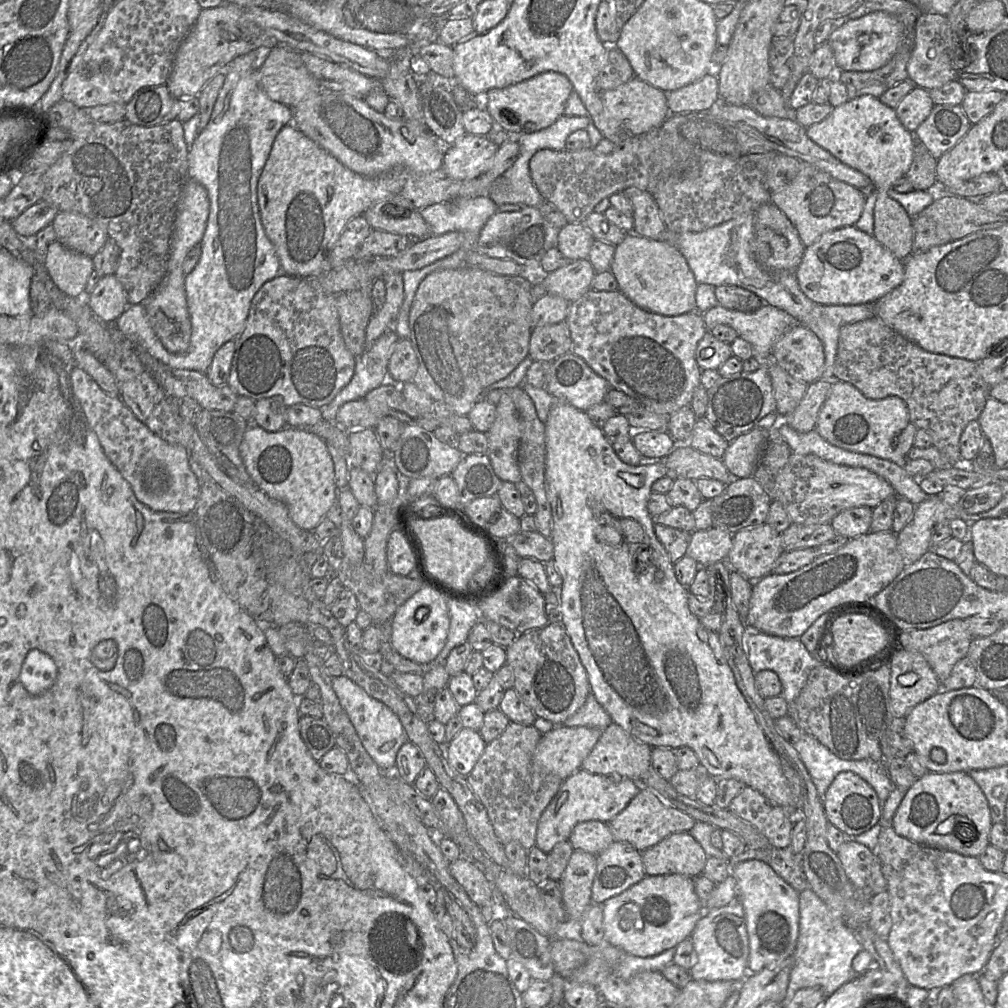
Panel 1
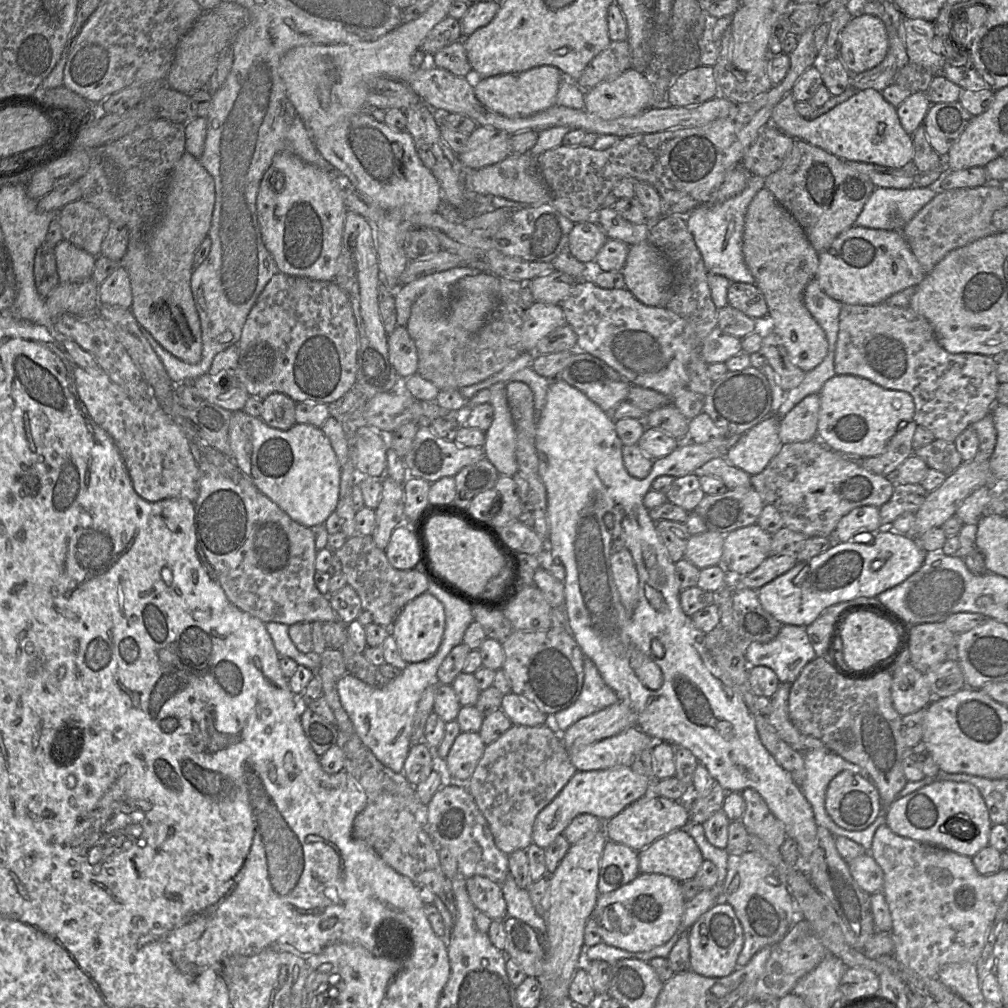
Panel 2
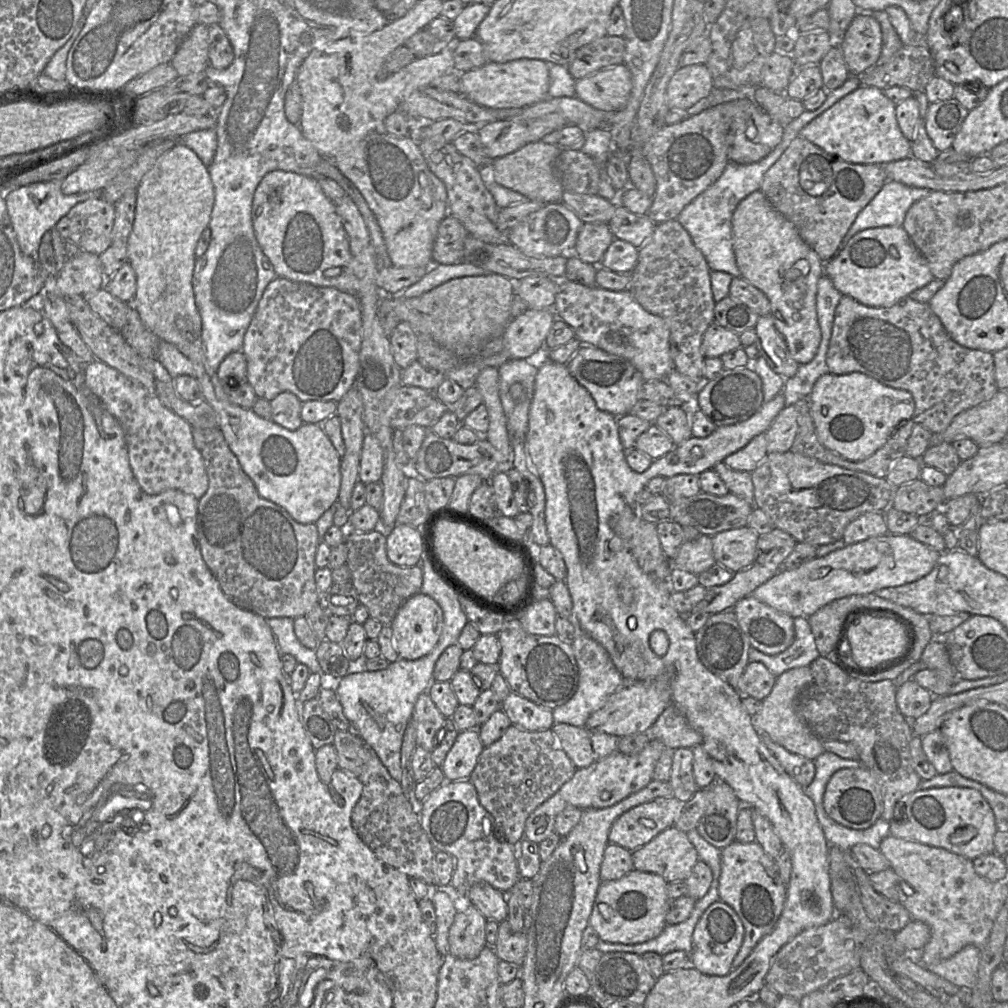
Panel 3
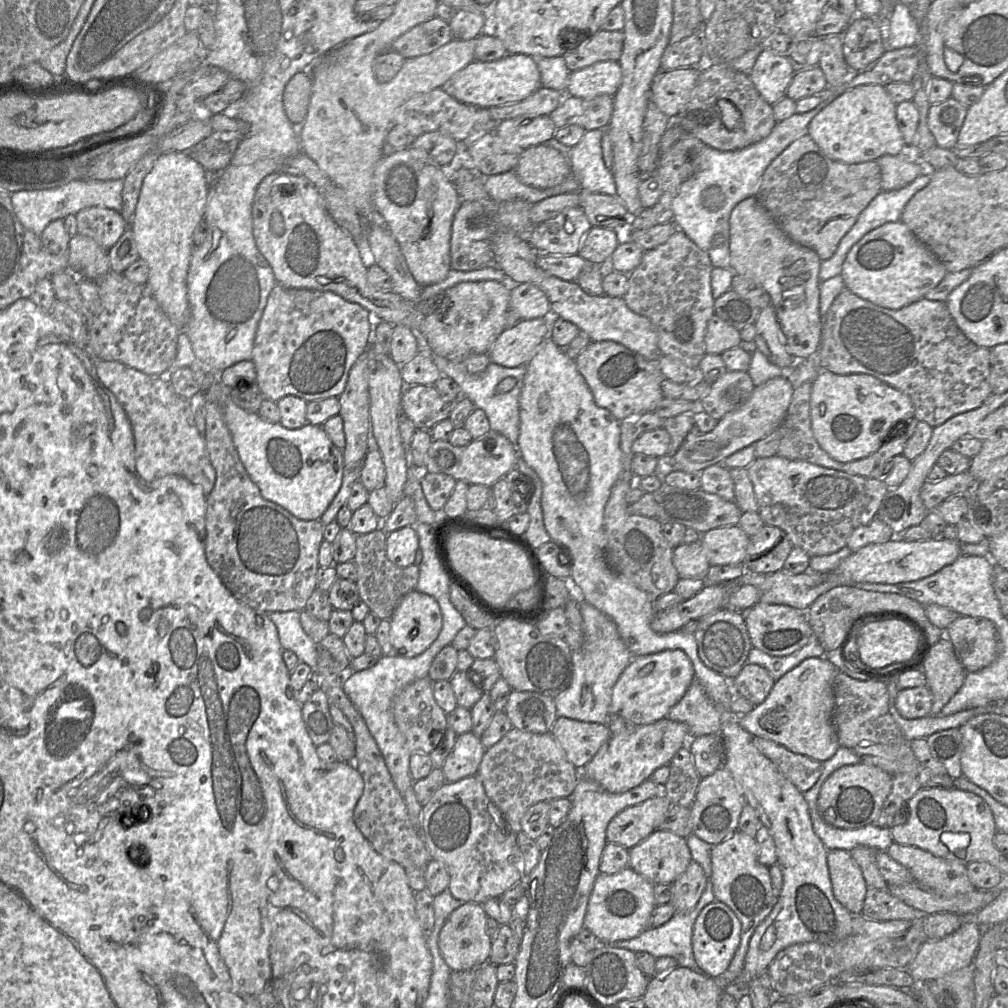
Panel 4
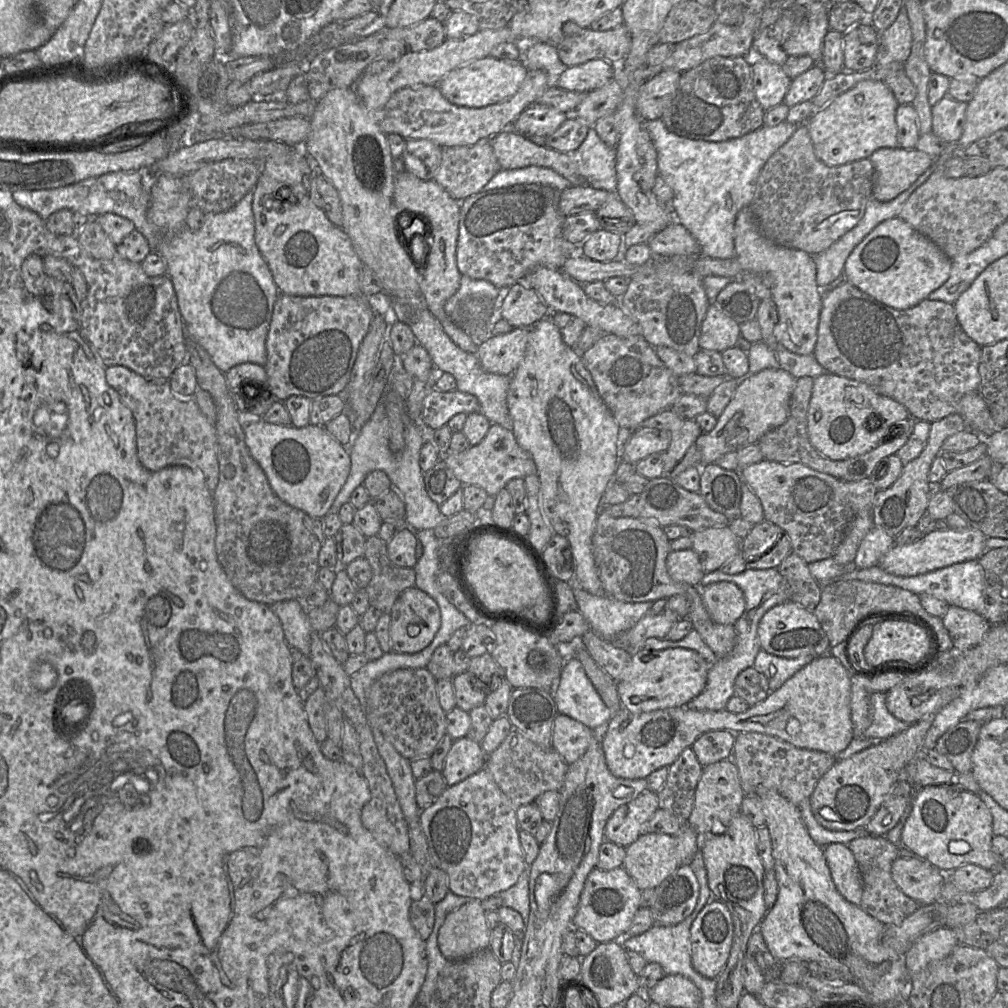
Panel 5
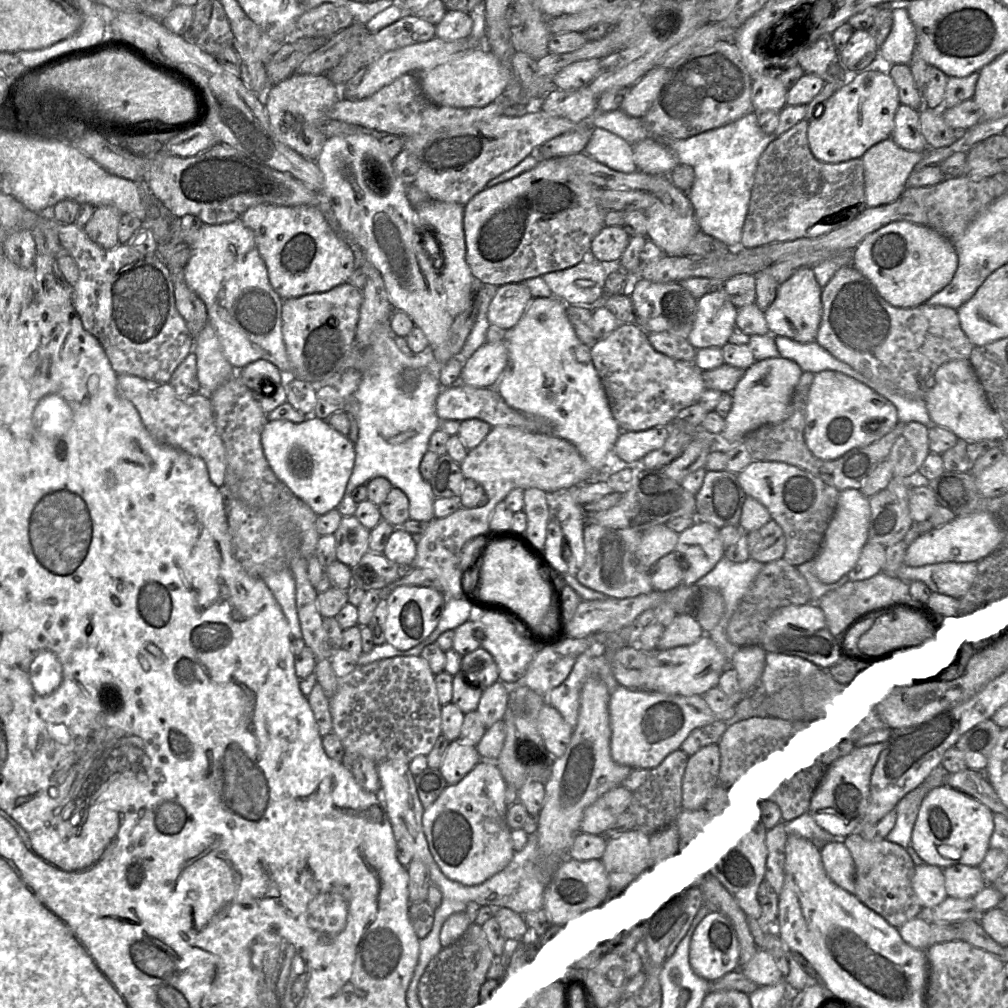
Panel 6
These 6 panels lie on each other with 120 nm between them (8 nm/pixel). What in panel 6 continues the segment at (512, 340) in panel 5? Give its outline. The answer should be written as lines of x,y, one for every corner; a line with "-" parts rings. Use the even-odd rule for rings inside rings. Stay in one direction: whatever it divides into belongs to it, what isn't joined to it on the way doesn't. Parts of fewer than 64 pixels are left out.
506,341
484,343
463,363
460,384
494,388
508,362

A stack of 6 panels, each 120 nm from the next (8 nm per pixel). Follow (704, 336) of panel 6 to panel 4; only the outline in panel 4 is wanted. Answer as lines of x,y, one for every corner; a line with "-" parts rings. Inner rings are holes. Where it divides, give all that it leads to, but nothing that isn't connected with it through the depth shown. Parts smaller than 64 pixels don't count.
716,314
709,319
704,337
704,350
707,354
719,354
738,347
740,331
723,321

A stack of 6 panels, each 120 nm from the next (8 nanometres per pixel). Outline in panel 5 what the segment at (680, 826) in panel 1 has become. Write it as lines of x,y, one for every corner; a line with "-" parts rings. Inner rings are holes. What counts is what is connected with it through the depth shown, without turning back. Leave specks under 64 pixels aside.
643,791
613,812
605,826
605,840
624,848
628,847
638,839
642,825
657,809
659,809
657,792

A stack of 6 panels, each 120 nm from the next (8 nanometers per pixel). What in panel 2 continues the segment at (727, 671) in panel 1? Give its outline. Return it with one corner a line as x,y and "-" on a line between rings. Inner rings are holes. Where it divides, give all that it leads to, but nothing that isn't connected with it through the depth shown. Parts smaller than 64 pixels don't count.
556,378
550,381
550,386
547,391
544,408
539,413
537,418
535,447
538,458
538,473
547,491
547,516
549,525
549,536
547,540
547,547
550,549
553,555
554,562
556,564
561,563
565,568
566,572
566,578
564,580
565,602
563,607
569,619
571,634
573,635
574,639
577,641
579,647
581,648
584,657
589,658
595,664
604,682
615,691
615,693
618,695
619,700
627,702
629,706
632,708
632,710
636,712
637,727
639,729
641,729
647,735
653,737
656,741
664,741
673,745
674,747
683,747
690,750
697,758
699,763
702,763
707,768
710,775
728,793
742,792
746,788
752,788
760,794
760,796
764,799
773,815
779,821
782,822
787,834
787,838
792,838
793,840
796,841
799,850
798,868
800,868
809,877
809,858
812,855
814,849
817,847
816,836
818,825
816,824
815,821
813,809
808,800
805,798
801,788
794,782
791,775
776,762
774,757
768,752
768,750
762,744
758,731
756,729
754,716
750,712
747,704
745,703
744,698
739,692
739,689
732,683
732,681
722,672
722,670
713,661
710,653
708,652
705,646
706,634
703,631
697,629
694,626
691,617
687,616
682,610
680,604
680,593
682,589
680,587
680,582
675,572
675,563
671,560
669,552
656,530
655,521
650,517
649,510
644,506
643,503
644,497
647,494
647,492
651,489
651,485
654,479
663,475
677,478
690,473
695,473
696,470
698,470
702,465
704,465
709,460
717,457
725,457
726,453
737,442
737,440
741,435
723,436
704,444
697,444
691,441
681,442
681,444
672,453
653,460
651,470
645,478
636,479
627,472
624,466
622,458
623,444
615,430
615,422
616,421
613,421
606,412
601,410
600,407
596,405
593,401
591,401
585,394
583,394
578,389
570,386
568,383
566,383
564,380
560,378
-
615,540
618,540
618,545
624,545
624,547
627,548
627,550
631,553
639,577
638,605
633,613
628,613
628,611
621,603
620,596
613,578
613,572
611,568
611,547
-
645,546
650,546
655,549
658,563
656,563
656,567
652,569
648,569
644,562
643,548
-
663,572
665,575
665,584
659,584
658,578
659,575
661,575
-
646,585
651,586
656,591
659,591
662,594
663,603
662,606
660,606
660,609
655,609
648,601
645,594
-
655,638
658,639
665,648
665,655
663,657
656,657
652,653
651,643
652,640
-
632,650
640,650
645,655
650,657
651,660
656,665
659,666
663,674
663,683
659,689
651,690
647,688
636,676
634,670
630,666

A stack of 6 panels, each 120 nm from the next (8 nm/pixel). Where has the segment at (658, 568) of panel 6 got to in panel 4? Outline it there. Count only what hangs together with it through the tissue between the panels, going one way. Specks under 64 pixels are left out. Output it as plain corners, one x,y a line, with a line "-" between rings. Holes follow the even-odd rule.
701,540
675,547
672,561
679,578
705,580
711,566

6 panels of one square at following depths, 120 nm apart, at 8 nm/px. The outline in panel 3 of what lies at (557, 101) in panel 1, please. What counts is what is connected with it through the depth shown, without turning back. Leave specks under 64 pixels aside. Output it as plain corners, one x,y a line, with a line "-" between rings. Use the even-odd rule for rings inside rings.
527,58
506,63
486,62
479,68
460,73
460,94
490,109
523,109
548,97
548,66
543,60

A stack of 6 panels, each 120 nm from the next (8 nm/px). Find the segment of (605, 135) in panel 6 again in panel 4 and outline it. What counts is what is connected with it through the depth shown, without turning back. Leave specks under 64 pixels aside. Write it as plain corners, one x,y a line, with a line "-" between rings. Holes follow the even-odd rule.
604,129
586,131
582,139
571,148
568,161
571,168
571,175
578,181
580,190
590,193
607,194
615,196
617,194
614,177
603,161
601,140

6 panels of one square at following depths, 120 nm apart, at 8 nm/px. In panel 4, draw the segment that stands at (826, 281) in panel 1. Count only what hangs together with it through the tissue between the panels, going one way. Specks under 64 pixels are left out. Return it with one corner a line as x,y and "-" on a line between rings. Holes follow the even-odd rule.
901,221
886,223
857,242
848,252
840,276
846,289
877,306
899,310
924,296
947,275
947,269

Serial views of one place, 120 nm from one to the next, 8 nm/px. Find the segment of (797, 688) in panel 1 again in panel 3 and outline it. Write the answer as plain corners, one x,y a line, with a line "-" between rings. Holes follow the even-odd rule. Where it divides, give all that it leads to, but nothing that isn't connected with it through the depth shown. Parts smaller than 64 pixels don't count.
807,617
794,618
794,640
783,652
764,654
754,647
748,652
749,662
761,662
776,677
791,669
810,666
820,654

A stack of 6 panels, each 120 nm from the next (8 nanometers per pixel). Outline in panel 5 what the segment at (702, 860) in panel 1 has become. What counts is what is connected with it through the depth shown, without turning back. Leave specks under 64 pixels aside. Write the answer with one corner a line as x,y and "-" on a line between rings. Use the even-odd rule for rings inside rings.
649,833
626,847
622,867
643,891
656,888
680,866
675,836

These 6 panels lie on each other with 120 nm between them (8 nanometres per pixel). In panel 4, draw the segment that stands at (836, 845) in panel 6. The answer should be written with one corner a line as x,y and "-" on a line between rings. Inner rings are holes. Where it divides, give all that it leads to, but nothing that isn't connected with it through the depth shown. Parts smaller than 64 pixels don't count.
829,850
827,864
835,899
852,914
862,914
866,883
850,852

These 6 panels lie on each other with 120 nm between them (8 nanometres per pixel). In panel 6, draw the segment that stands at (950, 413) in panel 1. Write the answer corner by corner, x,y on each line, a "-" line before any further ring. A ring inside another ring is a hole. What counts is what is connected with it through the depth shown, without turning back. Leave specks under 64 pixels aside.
852,265
841,267
822,288
821,303
822,315
816,342
836,359
847,363
871,380
881,380
905,398
925,401
938,367
952,360
970,360
975,347
961,328
957,310
927,303
913,308
895,307

